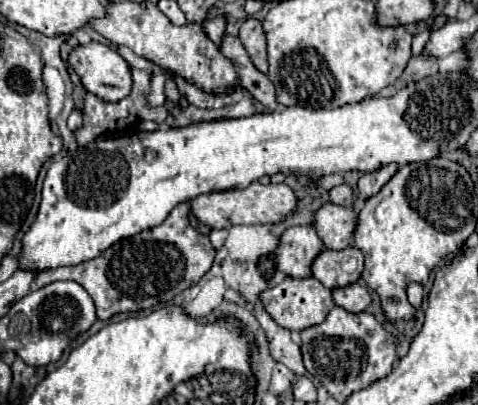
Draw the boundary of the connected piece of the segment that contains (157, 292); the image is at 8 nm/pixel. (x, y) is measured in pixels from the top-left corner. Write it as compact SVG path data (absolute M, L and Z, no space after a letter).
M183 202L173 208L163 224L135 234L133 242L121 240L101 256L77 264L75 268L55 268L51 272L41 272L37 274L35 282L39 288L57 280L73 280L81 284L95 302L97 318L109 320L119 312L139 312L171 302L179 292L197 284L211 268L213 260L215 248L211 246L209 236L191 226L189 202Z

